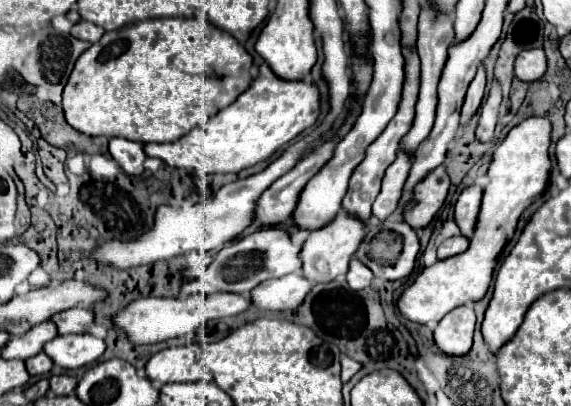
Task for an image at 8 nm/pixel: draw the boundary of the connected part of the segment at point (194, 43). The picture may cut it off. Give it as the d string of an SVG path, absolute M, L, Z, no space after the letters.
M206 18L144 20L106 32L76 60L62 92L62 108L68 124L88 136L118 136L140 144L174 142L232 104L250 84L250 66L252 58L244 46L212 24L208 30Z

